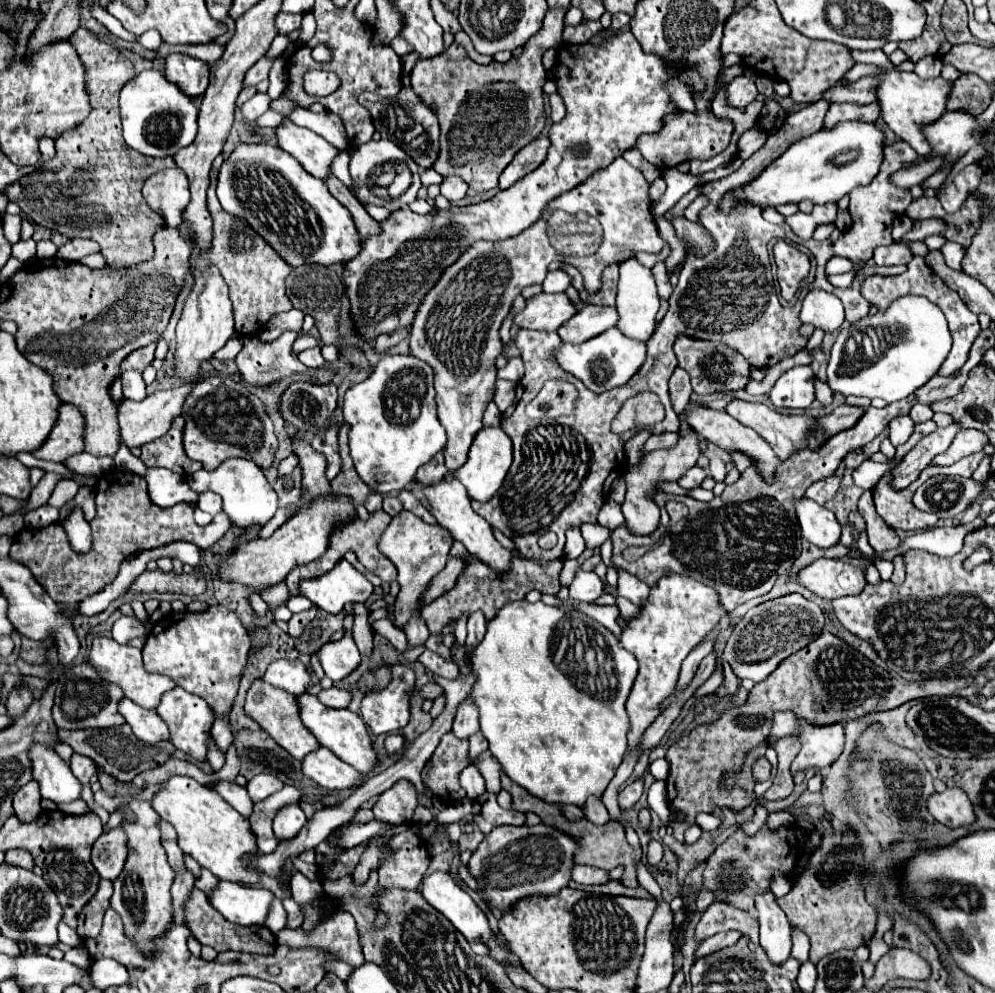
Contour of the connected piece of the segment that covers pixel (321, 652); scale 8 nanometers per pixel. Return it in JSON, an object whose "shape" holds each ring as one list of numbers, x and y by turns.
{"shape":[[353,618,347,620,347,634,343,634,341,640,325,642,317,650,317,658,325,670,325,676,329,676,333,682,343,680,361,662,361,654,351,636,351,624,353,624]]}

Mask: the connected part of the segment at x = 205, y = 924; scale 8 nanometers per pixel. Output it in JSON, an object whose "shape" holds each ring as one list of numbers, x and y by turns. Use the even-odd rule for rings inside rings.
{"shape":[[193,888,191,900,185,912,185,924,191,934,201,942,215,950,239,950,239,952,253,952,253,954,269,954,275,948,275,936,265,926,239,926,225,920,211,904,209,896,199,888]]}

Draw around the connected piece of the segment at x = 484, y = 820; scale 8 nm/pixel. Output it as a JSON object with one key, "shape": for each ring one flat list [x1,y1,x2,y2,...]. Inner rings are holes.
{"shape":[[485,792,483,794,483,802,479,802,479,814,473,818,473,822,477,824,477,828,483,834,489,834,495,826,501,824,515,824,515,826,523,826,525,824,525,816,517,810,503,810,497,800,495,794]]}

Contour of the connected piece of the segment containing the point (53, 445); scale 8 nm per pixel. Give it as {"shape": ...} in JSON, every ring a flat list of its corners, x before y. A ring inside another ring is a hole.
{"shape":[[61,404,47,440,33,452,33,456,51,462,65,462,69,456,83,452,81,428,83,420,77,408,73,408,71,404]]}

